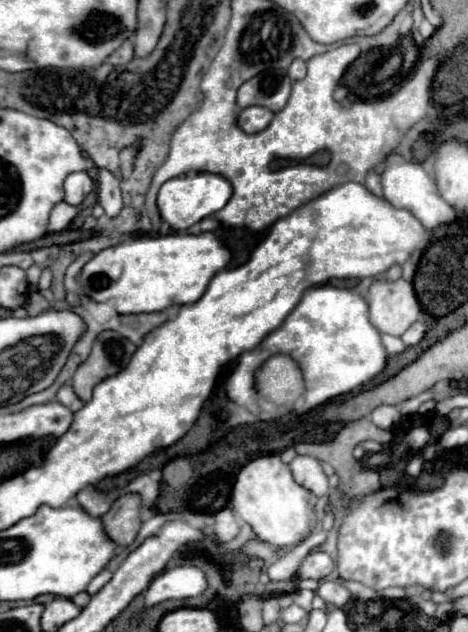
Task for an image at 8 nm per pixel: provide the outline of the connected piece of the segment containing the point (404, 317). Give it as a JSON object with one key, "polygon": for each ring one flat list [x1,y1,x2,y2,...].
{"polygon":[[378,279,366,295,370,307,370,323,388,335,402,335,418,317,420,305,410,283]]}

